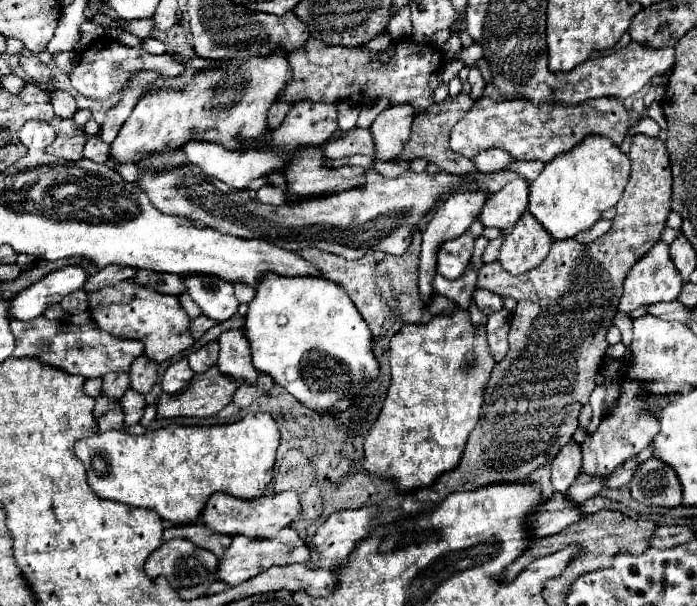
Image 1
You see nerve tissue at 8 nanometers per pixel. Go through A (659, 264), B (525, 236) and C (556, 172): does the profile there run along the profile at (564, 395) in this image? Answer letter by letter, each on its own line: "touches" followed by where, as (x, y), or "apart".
A: touches (629, 271)
B: touches (526, 270)
C: touches (627, 180)

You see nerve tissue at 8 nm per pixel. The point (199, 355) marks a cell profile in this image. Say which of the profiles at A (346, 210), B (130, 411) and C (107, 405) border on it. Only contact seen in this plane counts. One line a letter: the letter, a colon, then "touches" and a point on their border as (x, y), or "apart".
A: apart
B: apart
C: apart

